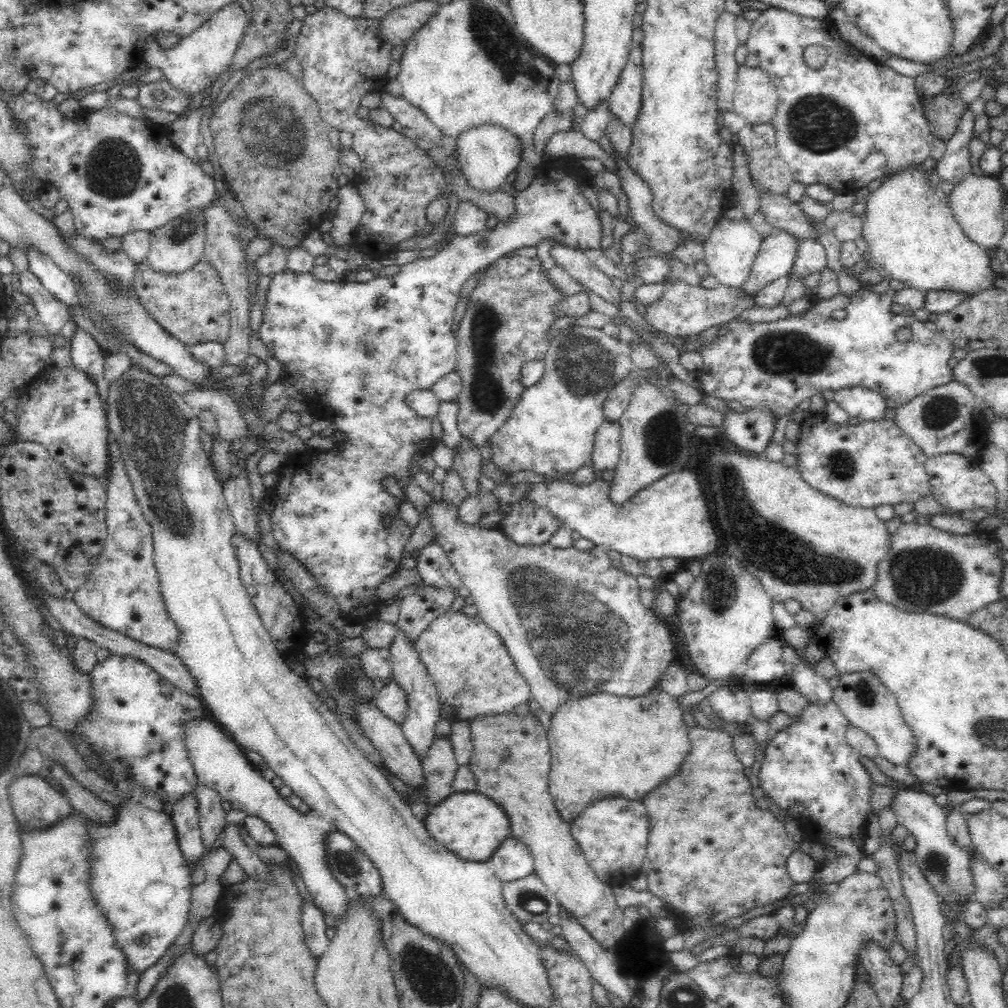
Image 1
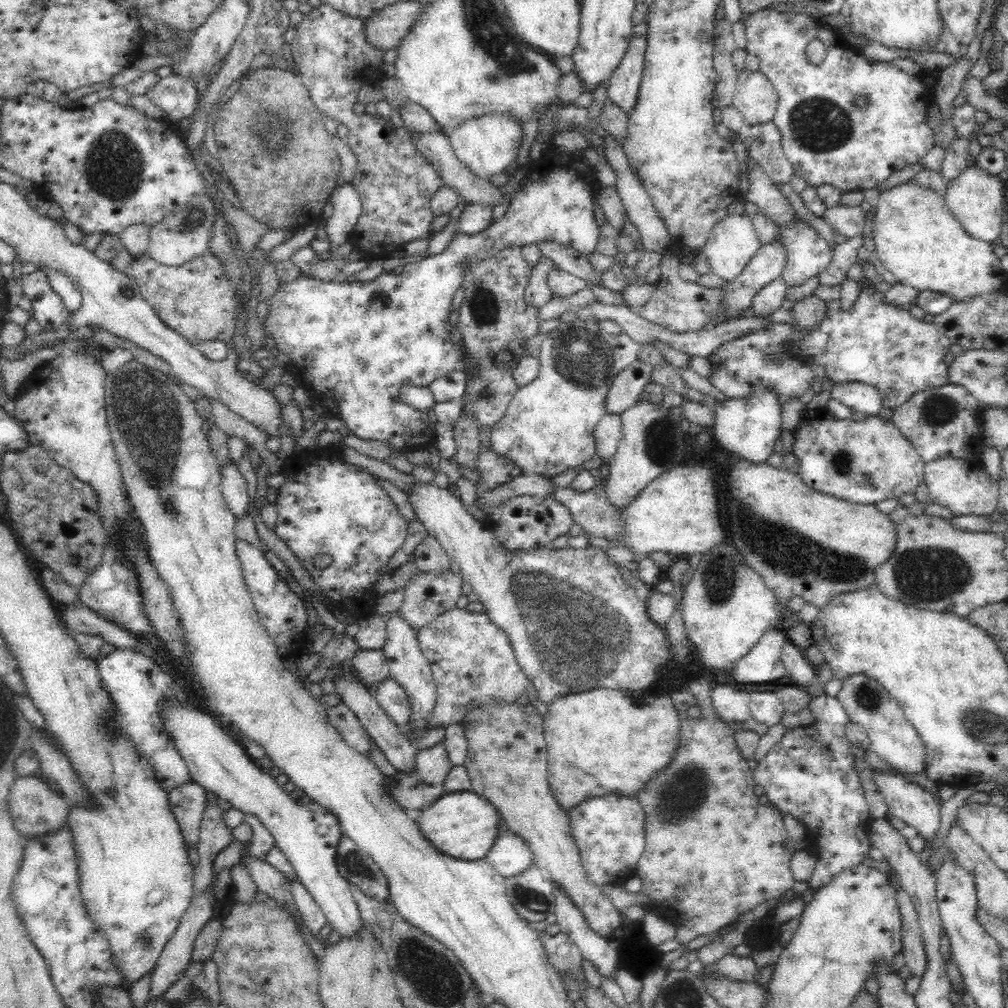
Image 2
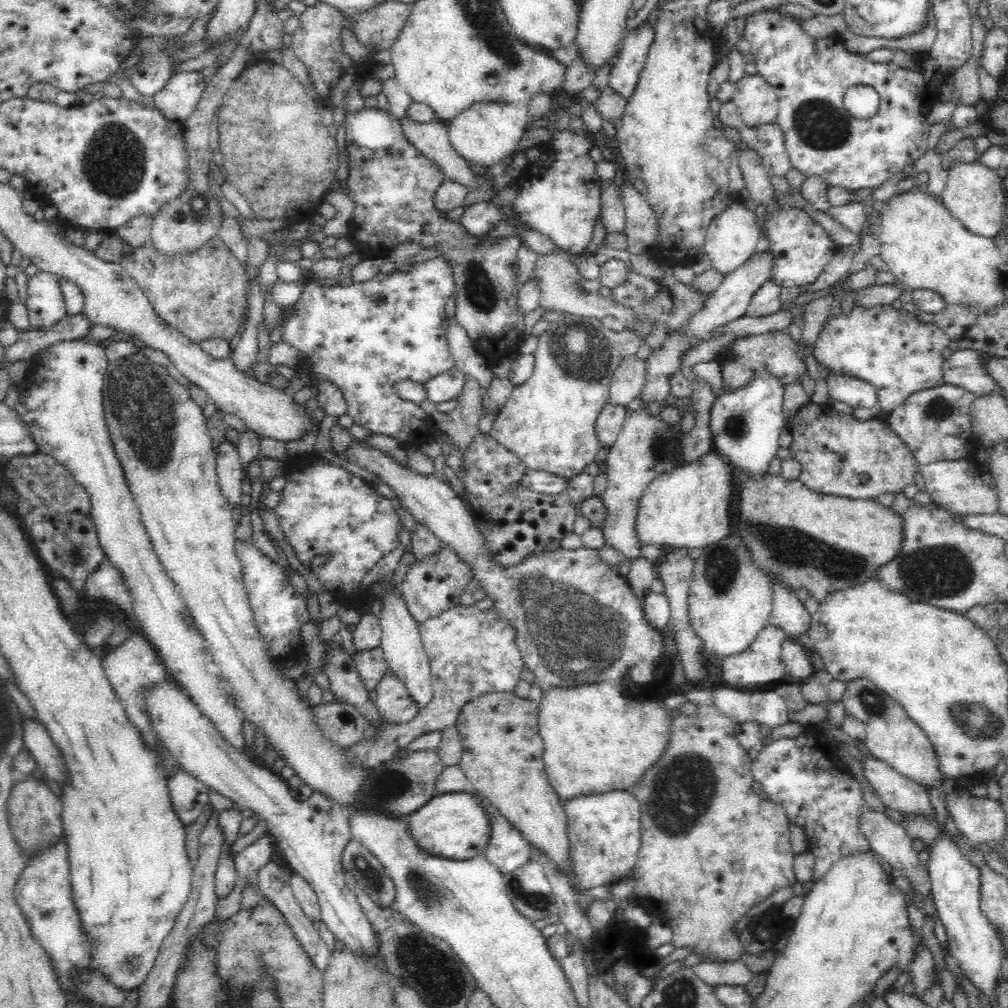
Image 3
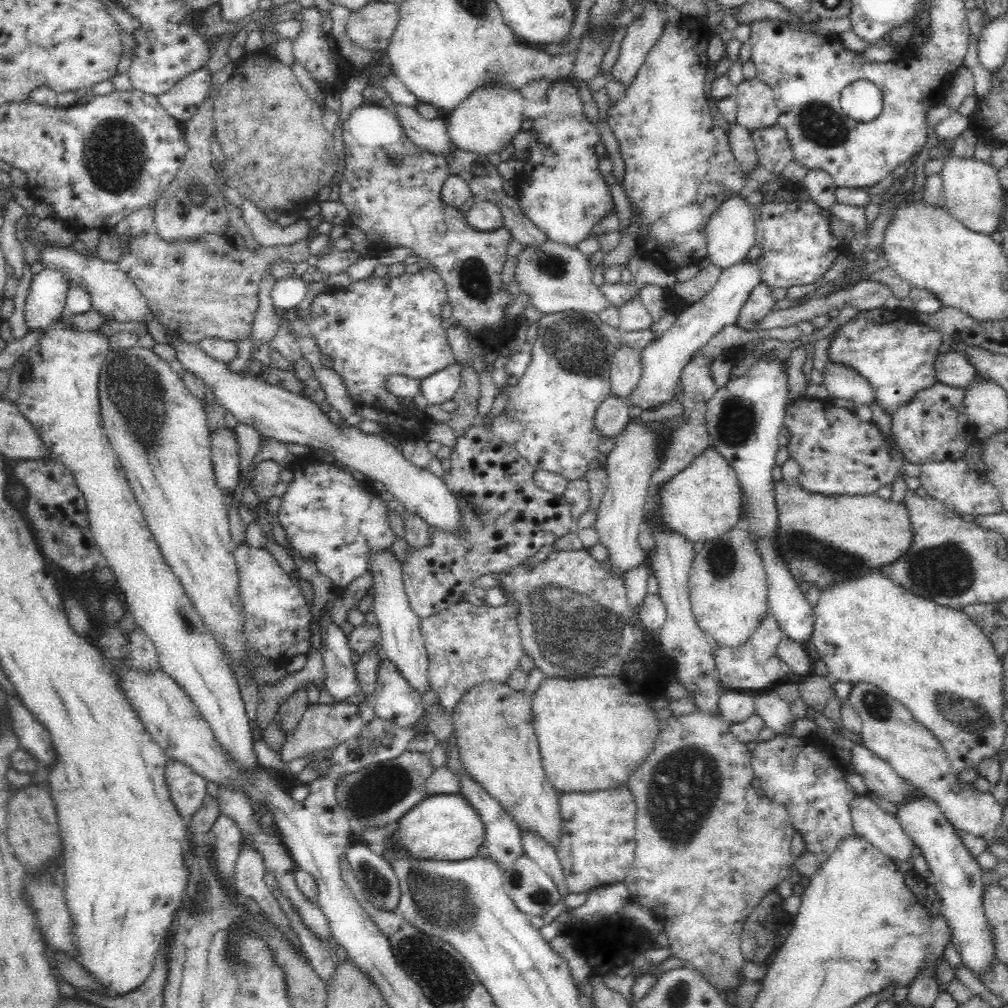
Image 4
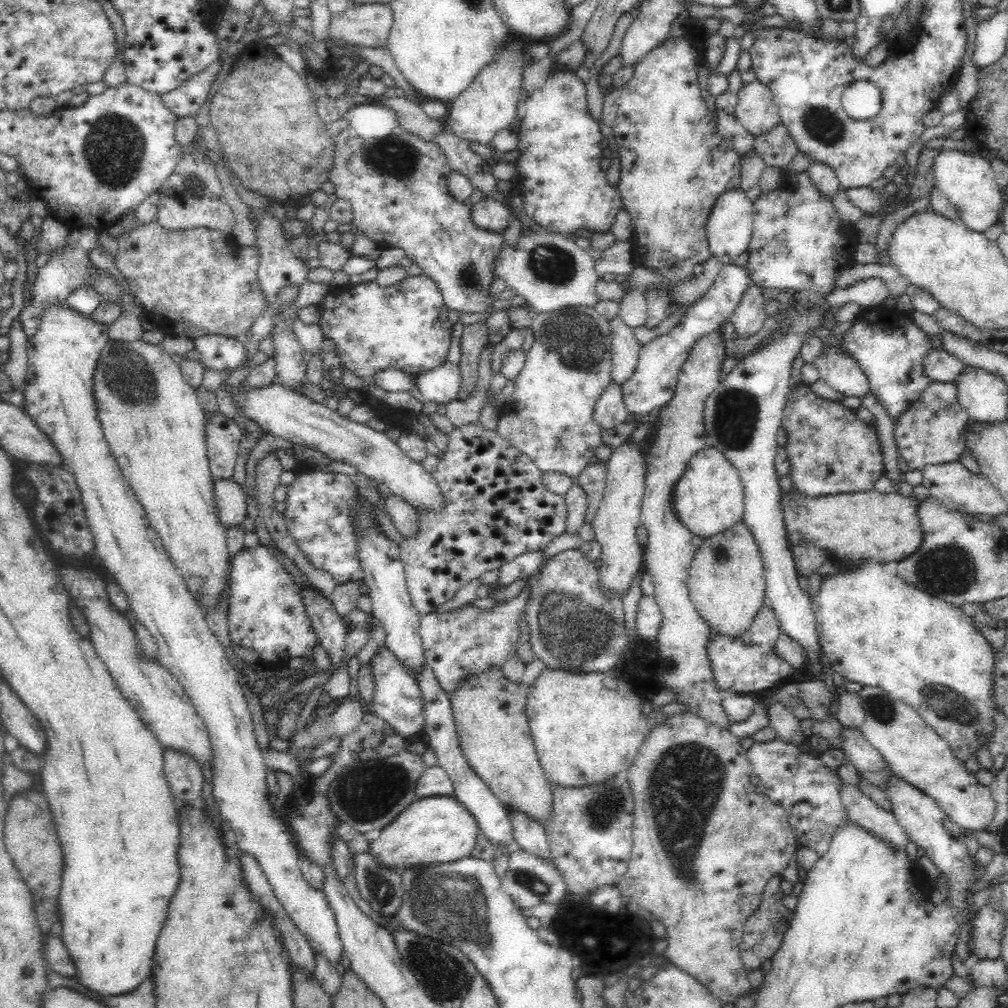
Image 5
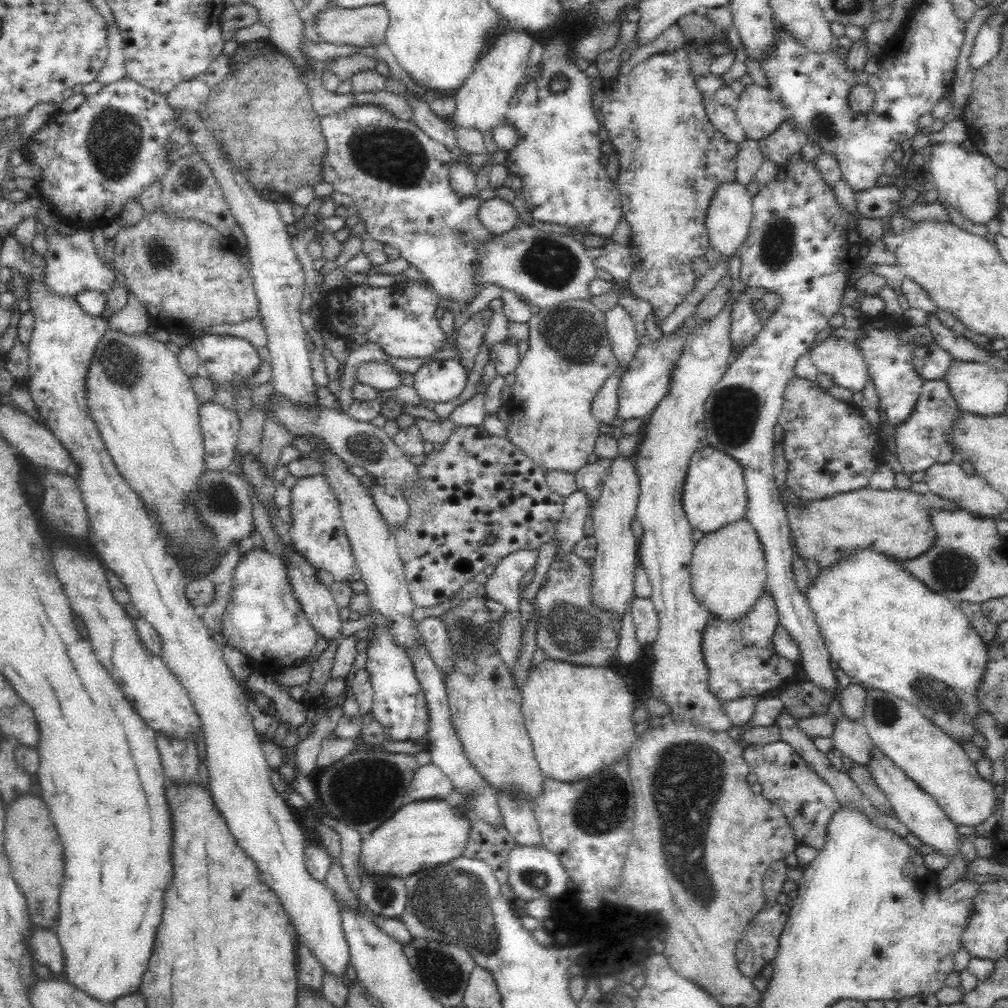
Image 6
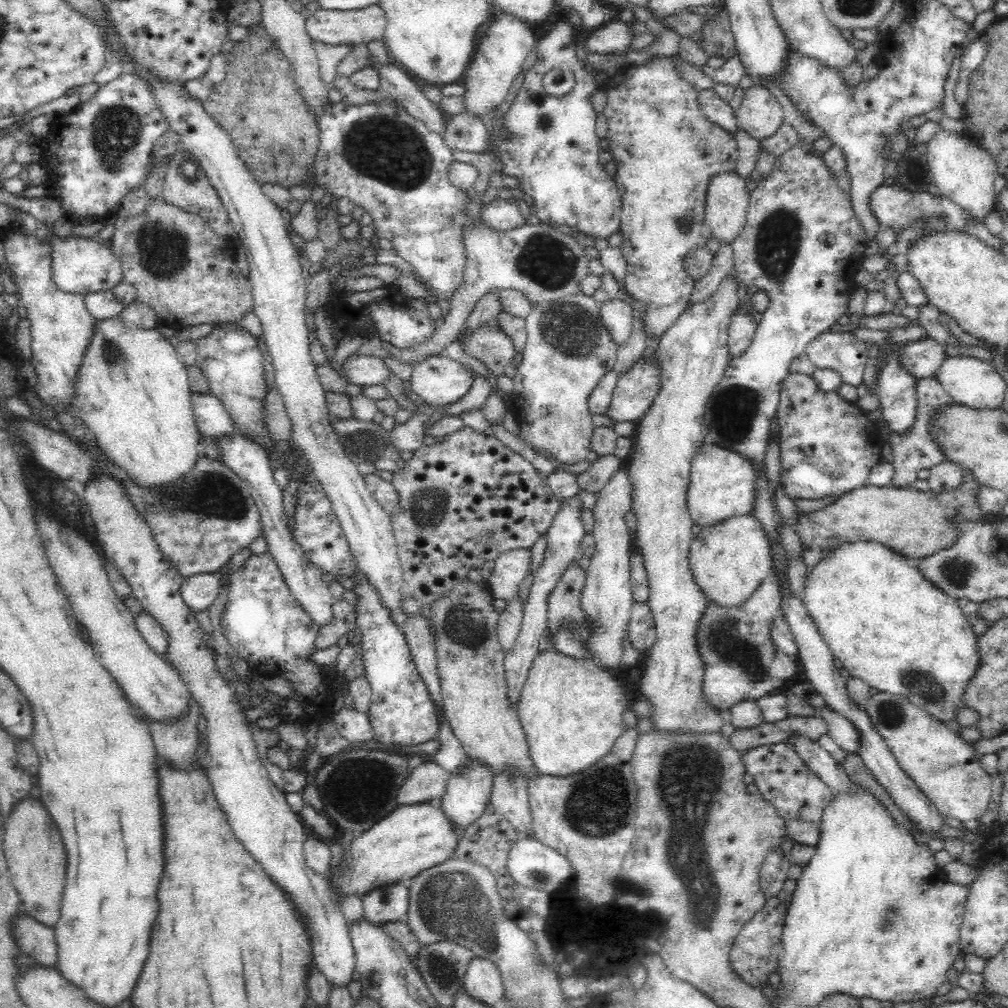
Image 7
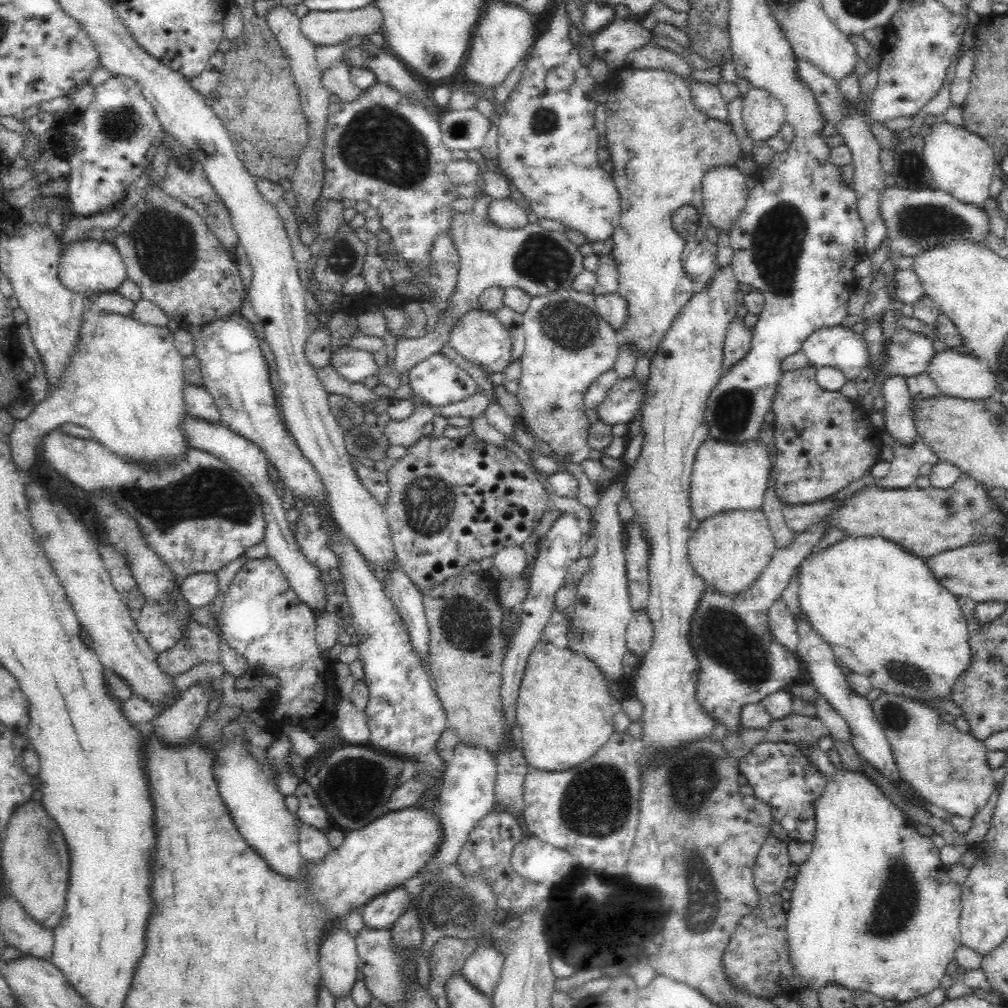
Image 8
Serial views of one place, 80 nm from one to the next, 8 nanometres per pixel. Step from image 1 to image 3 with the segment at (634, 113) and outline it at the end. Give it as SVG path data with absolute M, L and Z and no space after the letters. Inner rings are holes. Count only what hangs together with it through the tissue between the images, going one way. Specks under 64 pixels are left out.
M639 26L628 33L624 48L615 58L609 74L609 87L627 101L634 96L648 50L654 41L653 26Z

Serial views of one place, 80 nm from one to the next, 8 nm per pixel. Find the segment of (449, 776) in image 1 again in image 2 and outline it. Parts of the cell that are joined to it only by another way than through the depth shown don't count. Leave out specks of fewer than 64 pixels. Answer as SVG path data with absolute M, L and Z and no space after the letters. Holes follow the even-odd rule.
M443 741L430 746L430 748L420 749L415 758L413 771L400 771L397 774L398 780L386 778L385 783L389 788L389 793L394 797L395 802L400 804L404 810L423 810L433 806L445 792L444 779L454 766L451 763L448 751Z

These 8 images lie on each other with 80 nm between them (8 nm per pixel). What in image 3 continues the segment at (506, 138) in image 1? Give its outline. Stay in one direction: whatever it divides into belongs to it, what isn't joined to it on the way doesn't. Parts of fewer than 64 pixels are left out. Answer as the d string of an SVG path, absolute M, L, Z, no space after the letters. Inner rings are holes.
M480 102L447 123L447 135L453 149L468 164L476 163L490 168L516 152L518 142L526 131L528 114L529 110L523 104Z

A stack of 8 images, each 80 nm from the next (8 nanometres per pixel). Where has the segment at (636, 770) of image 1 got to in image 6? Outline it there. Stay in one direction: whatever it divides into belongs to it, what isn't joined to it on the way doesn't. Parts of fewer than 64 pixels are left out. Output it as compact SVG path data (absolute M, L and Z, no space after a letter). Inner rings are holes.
M546 659L529 674L521 691L522 715L544 777L567 783L593 777L622 757L628 757L638 738L632 719L636 696L628 691L624 678L610 667L576 666Z

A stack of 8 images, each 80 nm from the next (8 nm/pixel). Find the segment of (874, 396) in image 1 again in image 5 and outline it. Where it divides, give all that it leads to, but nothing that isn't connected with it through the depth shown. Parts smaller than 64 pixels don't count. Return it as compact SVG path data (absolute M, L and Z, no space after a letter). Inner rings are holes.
M838 345L828 348L828 352L820 353L814 364L819 375L830 388L842 396L864 398L871 390L866 373L860 369L858 361L852 355L838 349Z

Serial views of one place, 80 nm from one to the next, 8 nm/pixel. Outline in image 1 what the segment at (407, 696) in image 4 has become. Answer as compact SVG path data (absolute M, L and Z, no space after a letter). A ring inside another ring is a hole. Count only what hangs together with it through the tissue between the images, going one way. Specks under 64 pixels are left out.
M390 682L382 687L375 696L376 707L398 725L406 719L408 712L407 692L396 682Z

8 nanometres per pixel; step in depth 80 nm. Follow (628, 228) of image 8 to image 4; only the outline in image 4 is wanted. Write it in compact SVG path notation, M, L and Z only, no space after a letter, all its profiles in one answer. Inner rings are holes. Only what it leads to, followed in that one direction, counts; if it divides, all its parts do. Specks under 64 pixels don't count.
M669 19L663 27L659 40L652 46L652 49L650 49L650 52L645 58L644 64L638 69L637 77L626 89L626 96L624 96L623 101L618 102L616 106L612 106L612 108L608 110L607 122L617 138L621 155L625 162L625 174L623 178L624 190L631 204L637 208L637 212L641 212L641 224L643 224L641 229L644 236L644 244L642 244L639 252L669 272L675 272L680 267L706 262L707 239L705 236L705 228L707 222L710 220L712 213L724 201L740 194L743 184L745 183L744 171L742 171L735 159L729 138L719 127L716 127L714 118L712 118L710 112L708 102L710 95L707 79L707 68L709 67L707 49L709 38L708 35L704 38L696 38L696 36L694 36L694 32L698 30L698 26L702 26L702 22L686 22L686 24L683 24L683 22L676 22L675 19Z

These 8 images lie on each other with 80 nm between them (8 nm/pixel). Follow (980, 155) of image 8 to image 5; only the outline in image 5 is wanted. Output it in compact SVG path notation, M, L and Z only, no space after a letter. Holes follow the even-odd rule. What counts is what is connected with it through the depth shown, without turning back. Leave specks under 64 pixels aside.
M944 149L932 161L935 184L950 204L955 206L958 220L964 223L966 228L983 233L994 224L1000 223L1006 196L996 183L996 176L988 159L979 154Z

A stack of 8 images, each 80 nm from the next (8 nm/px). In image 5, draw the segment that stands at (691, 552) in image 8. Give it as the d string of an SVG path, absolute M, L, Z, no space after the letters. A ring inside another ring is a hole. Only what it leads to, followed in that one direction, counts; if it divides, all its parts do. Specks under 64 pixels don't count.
M742 521L721 533L703 539L702 545L696 549L691 562L687 586L690 600L694 603L694 609L708 623L710 632L713 634L720 633L722 637L735 639L742 636L751 627L754 617L767 602L765 598L765 571L758 545L754 541L750 529Z

